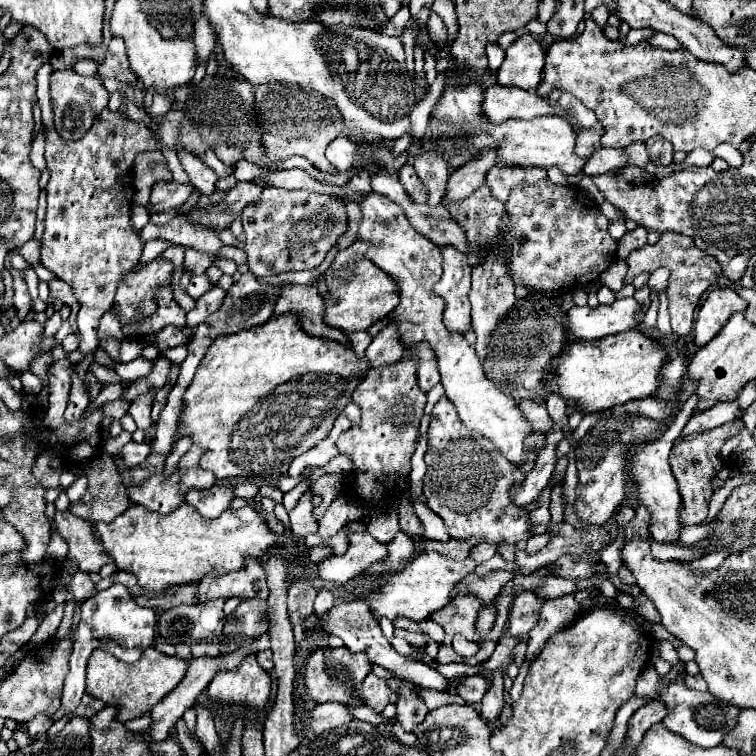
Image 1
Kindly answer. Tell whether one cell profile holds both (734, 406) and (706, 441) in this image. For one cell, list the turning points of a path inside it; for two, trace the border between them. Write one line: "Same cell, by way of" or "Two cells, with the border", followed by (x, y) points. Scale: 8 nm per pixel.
Two cells, with the border (685, 438), (688, 435), (715, 429), (728, 421), (742, 418)

